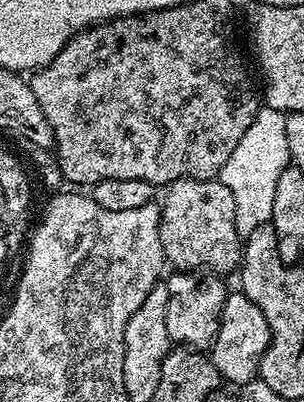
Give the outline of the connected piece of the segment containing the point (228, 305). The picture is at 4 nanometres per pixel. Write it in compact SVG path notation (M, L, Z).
M241 290L228 292L223 301L223 313L219 317L219 333L215 333L215 341L208 348L207 354L222 380L228 383L248 385L258 378L263 353L267 353L267 345L271 341L267 317L263 317L259 305L251 301Z

